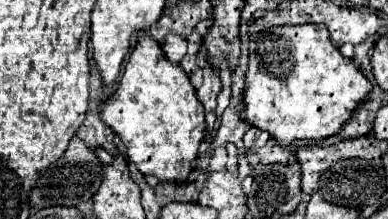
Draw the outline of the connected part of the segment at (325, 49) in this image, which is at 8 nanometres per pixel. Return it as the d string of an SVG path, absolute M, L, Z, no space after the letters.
M324 24L278 26L270 28L270 34L262 40L250 42L244 114L248 124L270 132L284 148L300 138L322 140L336 136L354 110L366 102L370 90L370 80L350 58L340 54Z

